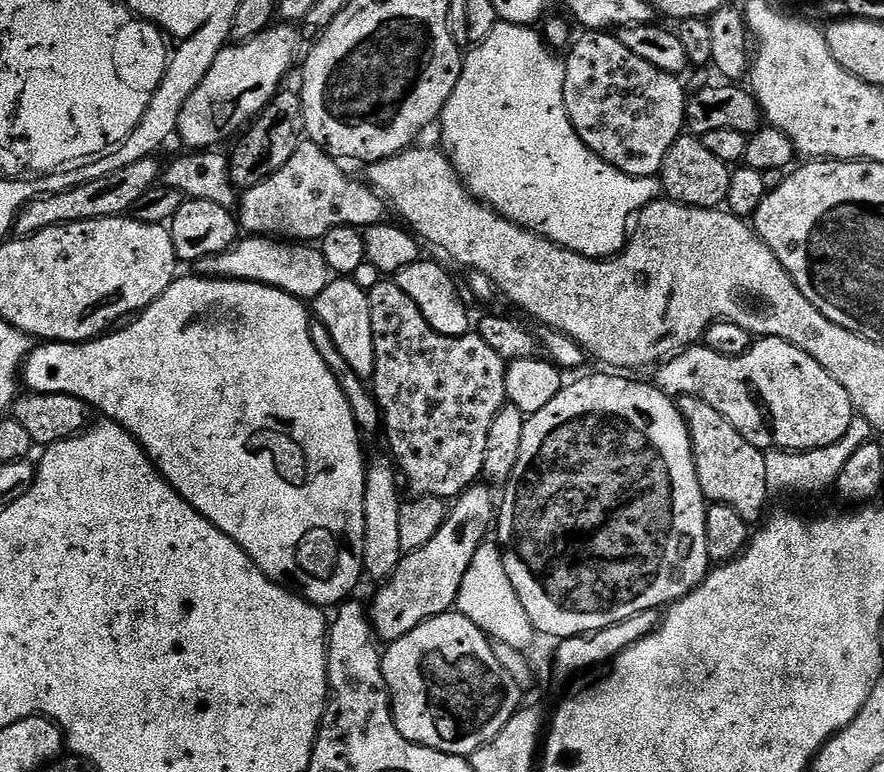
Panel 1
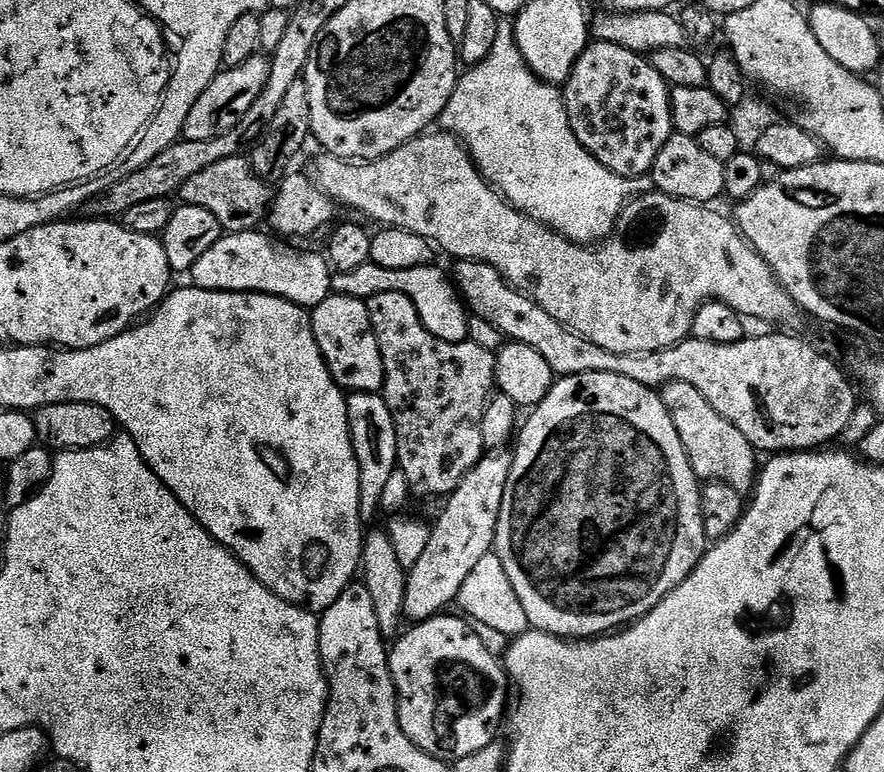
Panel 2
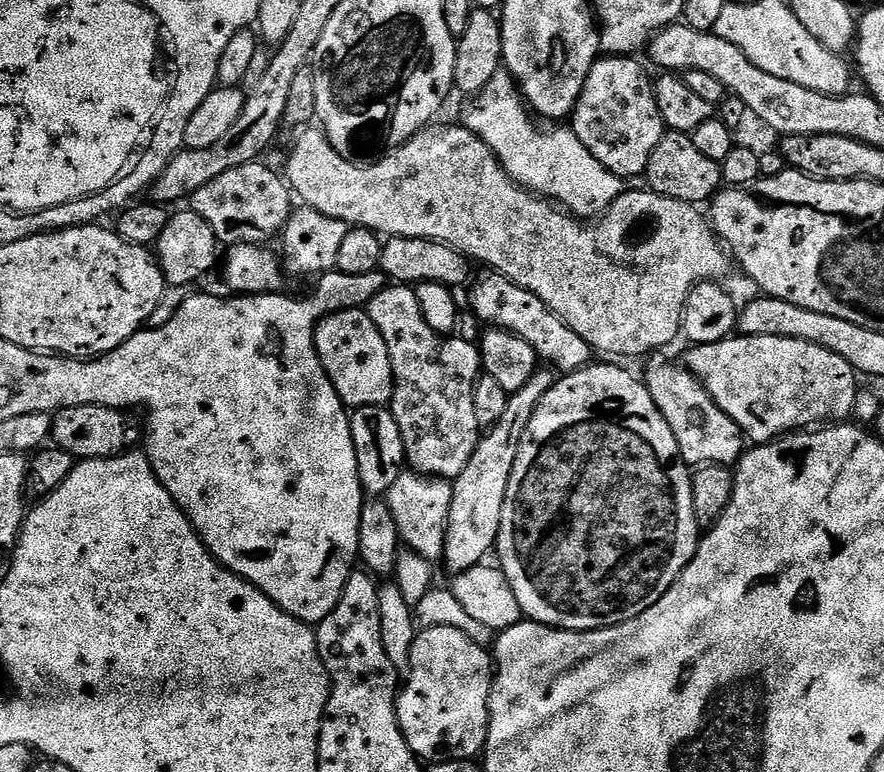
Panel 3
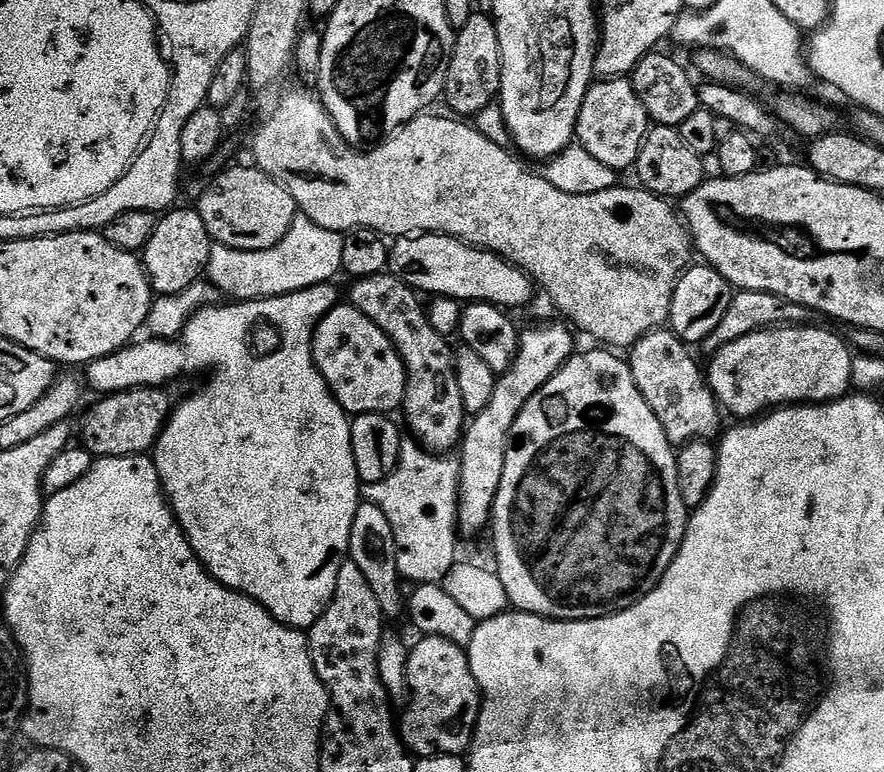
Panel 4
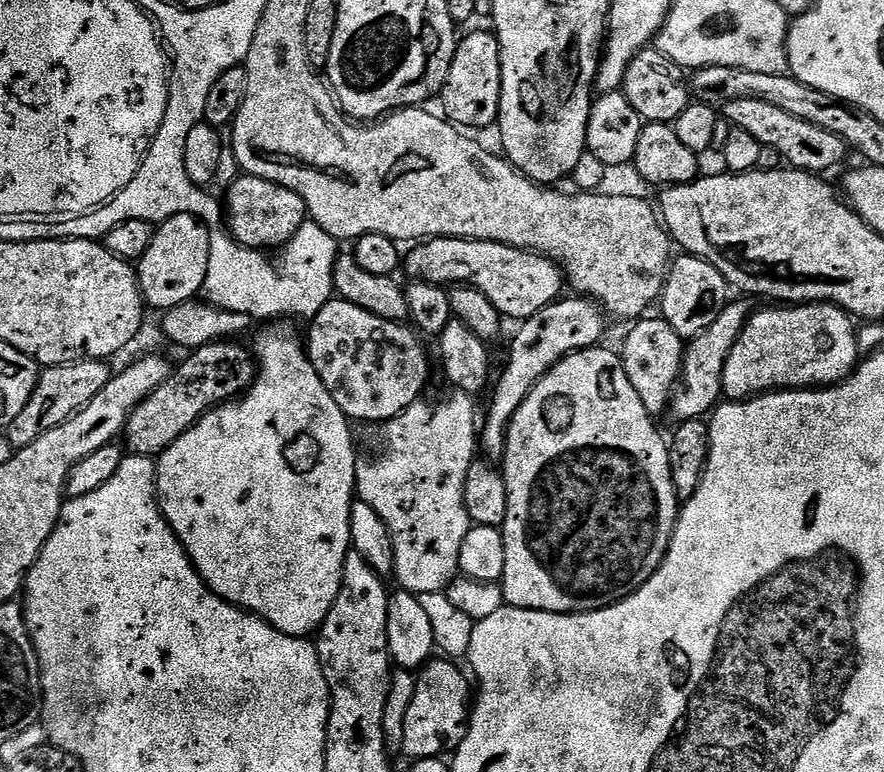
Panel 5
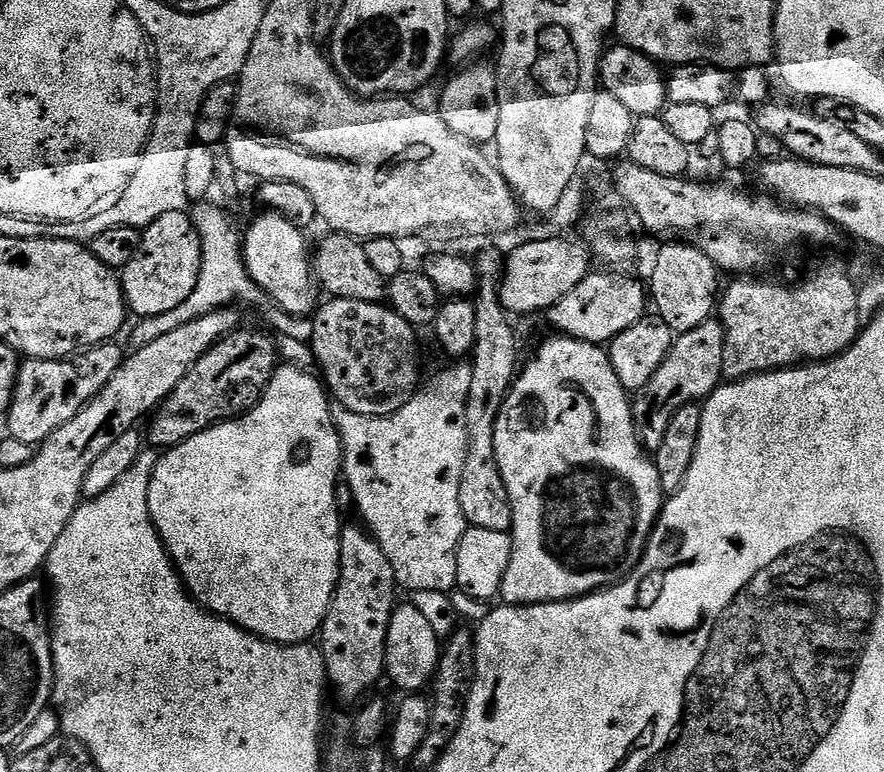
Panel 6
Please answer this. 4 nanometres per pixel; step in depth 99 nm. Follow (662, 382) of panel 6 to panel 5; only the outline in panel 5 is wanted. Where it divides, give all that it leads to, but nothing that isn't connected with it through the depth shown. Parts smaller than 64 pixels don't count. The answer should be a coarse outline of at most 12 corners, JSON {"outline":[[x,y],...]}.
{"outline":[[733,299],[687,341],[673,421],[699,420],[724,390],[724,359],[754,311]]}

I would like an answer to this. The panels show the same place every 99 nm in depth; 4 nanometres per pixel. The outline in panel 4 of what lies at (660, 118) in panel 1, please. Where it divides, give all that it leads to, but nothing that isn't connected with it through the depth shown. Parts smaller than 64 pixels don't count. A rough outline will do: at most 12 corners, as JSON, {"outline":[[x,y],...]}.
{"outline":[[597,79],[575,139],[602,166],[635,169],[648,110],[631,79]]}

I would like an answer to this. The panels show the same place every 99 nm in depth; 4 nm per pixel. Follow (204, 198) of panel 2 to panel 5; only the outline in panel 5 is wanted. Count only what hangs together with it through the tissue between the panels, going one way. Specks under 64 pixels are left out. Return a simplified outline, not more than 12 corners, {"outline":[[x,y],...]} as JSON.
{"outline":[[247,174],[228,188],[226,227],[243,248],[279,249],[302,198]]}

